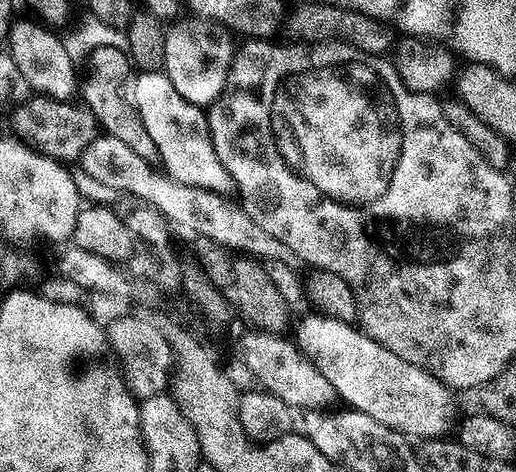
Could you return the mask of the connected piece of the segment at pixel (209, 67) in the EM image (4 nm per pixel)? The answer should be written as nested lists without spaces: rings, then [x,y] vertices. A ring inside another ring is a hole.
[[[190,24],[171,27],[166,38],[166,60],[164,70],[168,79],[178,88],[190,104],[201,108],[208,108],[215,103],[224,90],[222,80],[228,80],[235,58],[236,43],[227,27],[219,24]],[[232,37],[232,38],[231,38]]]

